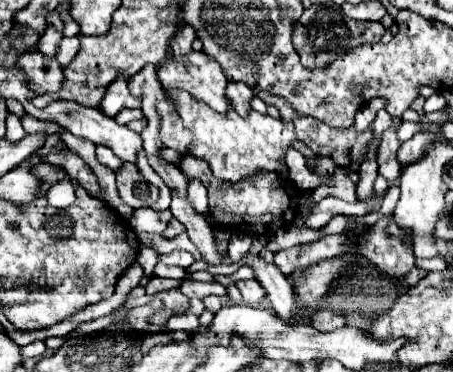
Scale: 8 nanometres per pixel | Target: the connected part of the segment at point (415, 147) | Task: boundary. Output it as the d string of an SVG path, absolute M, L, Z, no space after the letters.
M422 132L414 134L414 136L412 136L410 140L406 140L406 142L400 146L400 150L398 150L398 160L400 160L400 164L408 166L410 162L418 162L418 160L424 156L424 150L426 150L426 146L428 146L430 142L432 142L430 136L422 134Z

